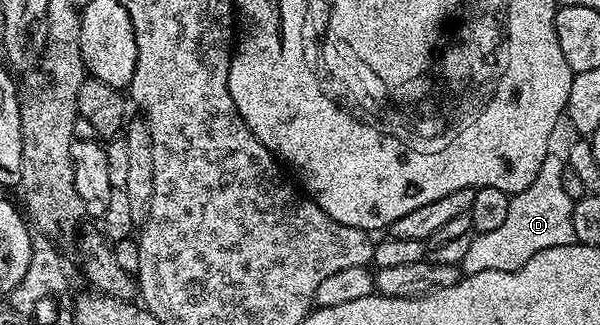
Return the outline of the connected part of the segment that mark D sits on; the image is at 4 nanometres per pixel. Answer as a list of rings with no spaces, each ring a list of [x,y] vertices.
[[[557,152],[547,154],[544,164],[540,164],[540,172],[536,172],[536,180],[524,188],[524,192],[513,195],[508,204],[508,217],[496,232],[475,234],[468,252],[464,252],[460,263],[463,275],[476,272],[508,272],[519,270],[536,252],[544,252],[544,248],[560,248],[571,246],[574,240],[572,228],[572,212],[575,201],[564,192],[564,172],[567,163]]]

